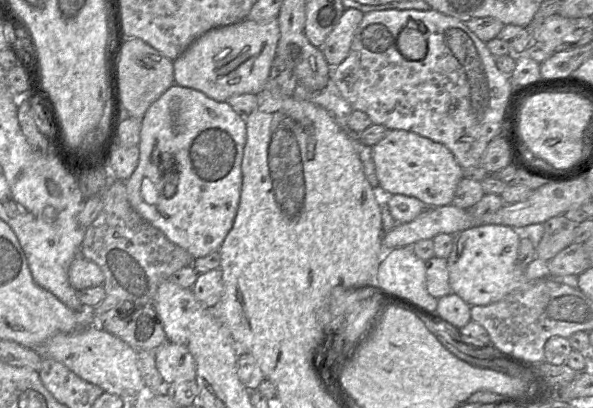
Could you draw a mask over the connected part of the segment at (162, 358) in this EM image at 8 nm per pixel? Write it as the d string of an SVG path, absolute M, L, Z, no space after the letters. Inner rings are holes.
M167 341L154 352L154 357L164 384L196 380L196 362L185 346Z

